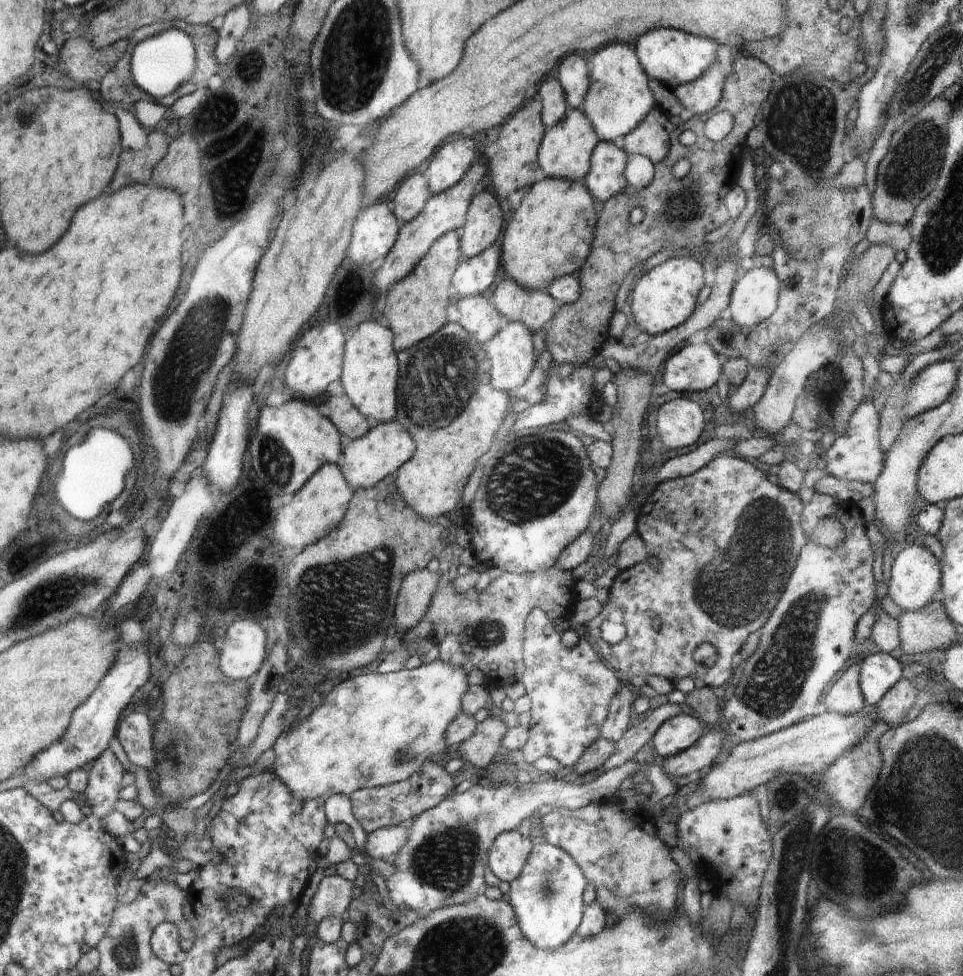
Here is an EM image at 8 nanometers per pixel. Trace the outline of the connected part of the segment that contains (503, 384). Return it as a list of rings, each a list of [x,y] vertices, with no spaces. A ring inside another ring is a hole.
[[[509,321],[484,347],[491,359],[491,385],[496,390],[513,392],[526,382],[536,356],[532,336],[523,322]]]

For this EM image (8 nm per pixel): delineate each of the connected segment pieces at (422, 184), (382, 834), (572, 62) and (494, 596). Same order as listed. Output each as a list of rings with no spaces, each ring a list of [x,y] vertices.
[[[422,173],[412,174],[399,186],[391,201],[395,206],[395,217],[405,223],[418,217],[426,208],[431,195],[427,177]]]
[[[412,821],[393,827],[384,827],[368,833],[365,851],[373,861],[386,861],[409,841]]]
[[[568,56],[564,58],[564,66],[558,70],[558,80],[567,97],[567,105],[570,109],[579,109],[587,98],[591,88],[588,82],[589,70],[586,70],[586,62],[580,56]]]
[[[556,565],[539,572],[525,572],[514,574],[503,571],[502,575],[494,579],[483,591],[478,592],[474,587],[465,592],[456,592],[456,587],[452,581],[440,584],[436,591],[427,616],[433,622],[433,636],[438,641],[453,635],[460,643],[467,660],[472,662],[472,666],[481,670],[486,676],[485,685],[489,685],[493,680],[503,683],[516,682],[522,680],[525,674],[525,664],[523,663],[523,632],[525,620],[534,607],[541,608],[549,619],[568,618],[574,611],[574,604],[578,600],[576,592],[577,580],[572,571],[561,571]]]

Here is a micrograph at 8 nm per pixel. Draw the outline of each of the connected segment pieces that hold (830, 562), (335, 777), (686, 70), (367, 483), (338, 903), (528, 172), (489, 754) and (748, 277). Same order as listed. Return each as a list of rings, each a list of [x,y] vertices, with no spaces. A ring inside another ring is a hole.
[[[815,492],[810,502],[803,505],[803,531],[808,536],[829,518],[842,524],[845,530],[843,541],[831,548],[809,546],[800,551],[785,591],[761,628],[760,643],[751,657],[747,658],[734,695],[724,703],[722,724],[734,741],[753,741],[813,717],[817,713],[817,705],[822,702],[824,688],[852,656],[850,649],[855,645],[857,622],[878,600],[872,573],[874,551],[866,535],[868,523],[858,503]]]
[[[434,661],[429,664],[418,665],[415,669],[400,669],[393,673],[373,673],[373,674],[360,674],[360,676],[351,677],[345,676],[338,678],[333,690],[324,694],[321,693],[321,701],[315,704],[314,711],[300,723],[297,728],[290,726],[287,732],[280,735],[275,745],[273,746],[275,758],[271,769],[279,775],[279,778],[288,786],[292,791],[295,798],[298,800],[306,799],[329,799],[332,795],[346,795],[348,798],[352,793],[360,789],[367,789],[372,787],[383,787],[384,785],[392,785],[400,781],[406,781],[411,774],[414,774],[422,768],[424,762],[428,758],[440,754],[446,748],[446,734],[452,721],[460,714],[462,710],[462,700],[464,694],[468,693],[468,684],[466,684],[466,676],[460,672],[460,669],[454,667],[451,663],[444,661]]]
[[[672,28],[650,30],[640,42],[636,42],[639,61],[648,76],[674,90],[677,86],[698,81],[716,60],[718,45],[702,35],[693,35]]]
[[[394,420],[374,423],[370,432],[363,437],[352,439],[344,449],[345,461],[340,464],[340,469],[352,489],[370,488],[384,477],[396,474],[402,465],[411,460],[412,454],[414,454],[414,440],[410,438],[408,430],[404,430],[400,422]]]
[[[340,875],[325,876],[314,894],[308,914],[301,922],[299,930],[305,929],[308,922],[318,924],[326,917],[338,917],[344,914],[345,909],[350,908],[352,902],[352,881],[342,878]]]
[[[532,98],[528,102],[528,106],[524,106],[524,110],[516,112],[516,118],[512,118],[512,122],[506,122],[502,126],[502,130],[498,132],[498,140],[496,145],[498,151],[488,167],[489,183],[495,188],[500,196],[508,196],[510,192],[516,192],[518,188],[524,188],[526,184],[534,182],[536,178],[536,156],[539,156],[538,146],[542,144],[542,136],[544,136],[544,124],[542,121],[543,103],[538,98]]]
[[[495,712],[486,720],[476,725],[472,736],[469,736],[458,746],[460,758],[469,760],[479,769],[486,768],[492,763],[498,748],[501,746],[502,737],[509,728]]]
[[[755,267],[737,278],[726,314],[739,327],[753,329],[778,310],[779,275],[772,267]]]

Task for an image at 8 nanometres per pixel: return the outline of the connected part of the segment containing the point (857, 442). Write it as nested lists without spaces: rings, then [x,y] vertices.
[[[859,399],[859,405],[851,415],[846,432],[838,435],[831,447],[823,453],[826,474],[837,479],[874,484],[885,463],[885,450],[881,447],[879,409],[871,402]]]

